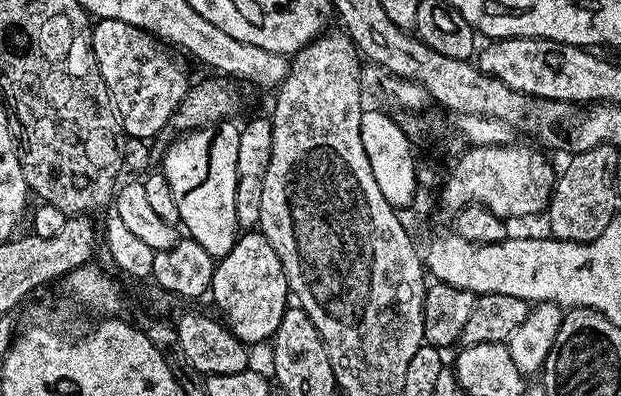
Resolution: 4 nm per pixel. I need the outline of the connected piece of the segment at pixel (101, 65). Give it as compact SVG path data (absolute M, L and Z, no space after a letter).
M98 20L90 34L98 74L104 78L104 86L108 86L123 132L147 142L169 125L188 87L185 70L158 47L159 41L151 33L119 20Z

